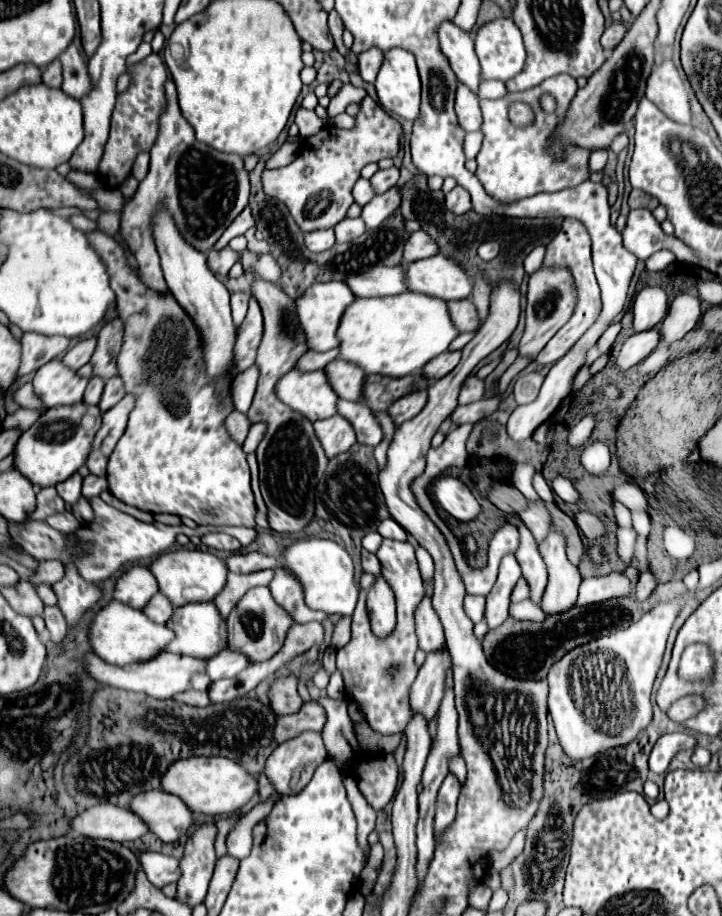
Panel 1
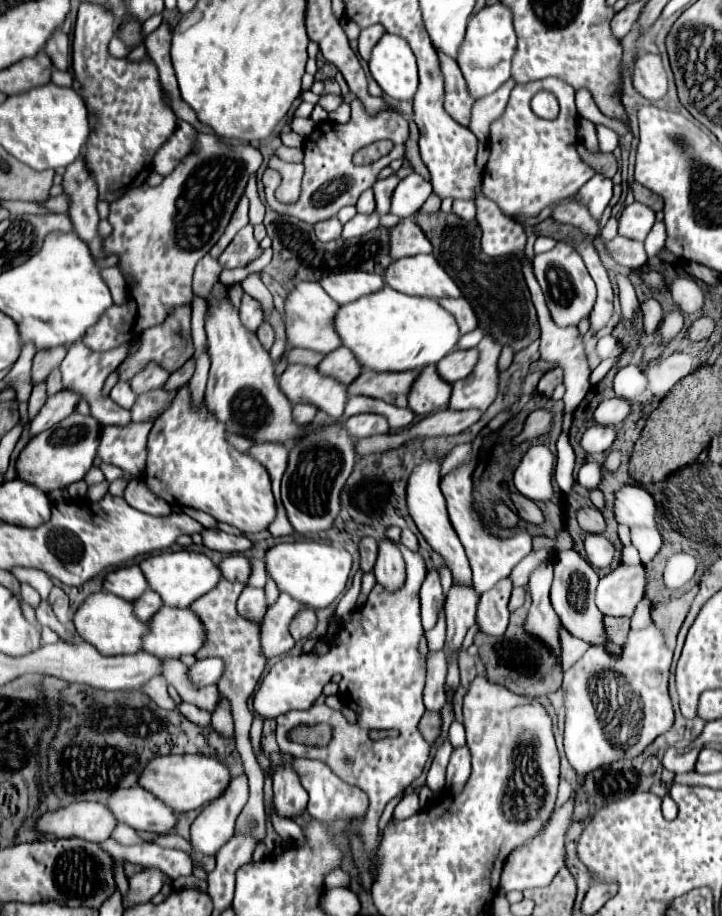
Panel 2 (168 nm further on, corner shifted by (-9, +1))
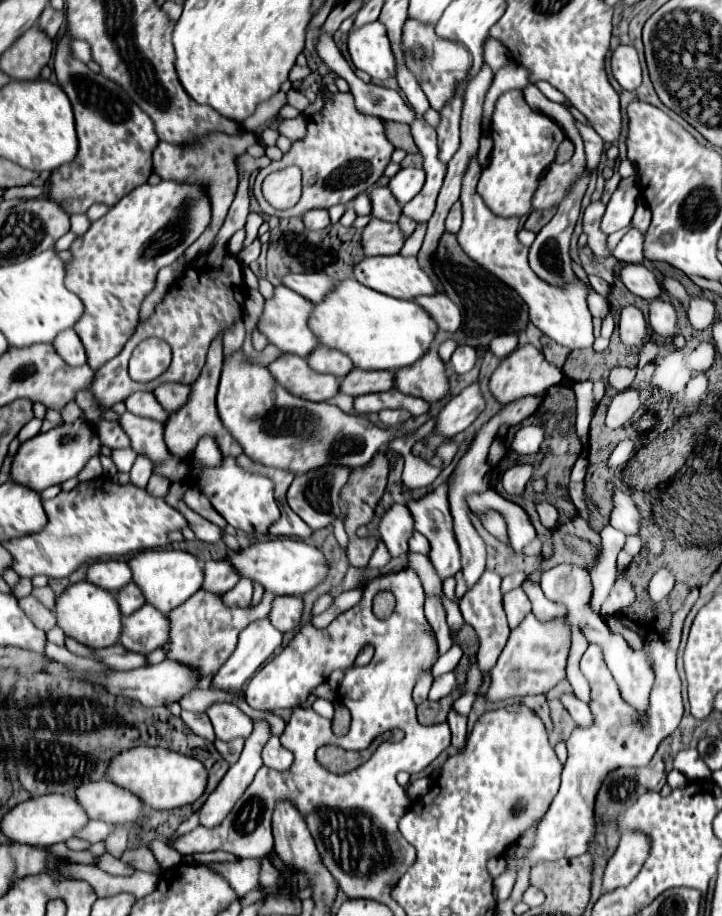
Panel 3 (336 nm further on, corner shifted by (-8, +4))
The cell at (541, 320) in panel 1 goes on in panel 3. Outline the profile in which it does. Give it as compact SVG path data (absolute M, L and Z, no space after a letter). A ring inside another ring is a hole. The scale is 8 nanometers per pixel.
M584 173L580 177L580 183L570 191L570 195L564 199L564 203L560 203L560 209L556 211L554 219L536 235L536 241L530 247L530 267L532 271L544 279L546 283L554 285L554 287L566 287L570 283L578 281L578 275L572 269L572 257L570 257L570 239L574 233L574 225L578 221L580 215L580 201L584 197L588 185L588 173Z

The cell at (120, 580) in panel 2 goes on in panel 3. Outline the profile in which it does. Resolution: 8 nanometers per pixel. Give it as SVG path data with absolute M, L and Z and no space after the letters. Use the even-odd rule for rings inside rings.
M100 561L88 569L88 583L94 583L106 591L120 591L132 581L132 571L126 561Z

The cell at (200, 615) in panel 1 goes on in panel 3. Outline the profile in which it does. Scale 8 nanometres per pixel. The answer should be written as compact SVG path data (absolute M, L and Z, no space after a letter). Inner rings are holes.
M144 605L140 611L122 619L122 635L120 643L128 651L136 651L142 655L152 653L154 649L166 647L170 639L170 623L168 615L156 611L152 605Z

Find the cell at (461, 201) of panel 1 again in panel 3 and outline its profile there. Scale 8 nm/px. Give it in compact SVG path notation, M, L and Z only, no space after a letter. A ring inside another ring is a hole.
M456 201L448 213L448 219L446 219L446 231L450 233L458 233L460 231L460 223L462 223L462 203Z

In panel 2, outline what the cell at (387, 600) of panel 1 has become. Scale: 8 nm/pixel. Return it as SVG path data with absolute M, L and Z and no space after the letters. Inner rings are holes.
M389 538L379 540L379 558L375 562L373 574L387 590L397 590L405 582L405 562L397 542Z

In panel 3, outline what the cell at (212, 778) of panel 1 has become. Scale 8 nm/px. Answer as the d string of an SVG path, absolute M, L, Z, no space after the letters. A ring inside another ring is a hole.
M134 747L132 751L124 751L124 755L120 753L112 759L108 767L108 779L136 793L152 809L176 809L192 805L206 791L208 771L198 759L174 753L170 749Z

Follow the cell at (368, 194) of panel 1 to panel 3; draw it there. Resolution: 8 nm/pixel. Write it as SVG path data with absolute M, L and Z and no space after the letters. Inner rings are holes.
M360 193L350 205L354 207L354 211L358 215L370 215L370 197L368 197L368 193Z

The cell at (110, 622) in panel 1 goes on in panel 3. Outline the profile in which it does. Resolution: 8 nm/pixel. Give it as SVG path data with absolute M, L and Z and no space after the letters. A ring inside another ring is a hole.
M88 581L70 585L56 601L56 619L58 627L74 637L76 641L88 645L88 647L110 647L120 641L122 631L122 613L114 599L114 593L100 589Z

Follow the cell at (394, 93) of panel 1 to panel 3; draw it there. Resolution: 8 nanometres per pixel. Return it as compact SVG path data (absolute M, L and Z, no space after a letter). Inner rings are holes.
M378 21L350 31L348 49L356 69L366 71L376 81L396 77L396 57L386 35L386 27Z

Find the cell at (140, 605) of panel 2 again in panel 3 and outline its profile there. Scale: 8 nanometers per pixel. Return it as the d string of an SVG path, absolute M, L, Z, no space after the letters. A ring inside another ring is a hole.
M128 583L128 587L120 589L118 603L122 605L124 615L132 615L134 611L138 611L140 607L146 605L146 599L144 599L144 593L140 591L140 587L136 583Z

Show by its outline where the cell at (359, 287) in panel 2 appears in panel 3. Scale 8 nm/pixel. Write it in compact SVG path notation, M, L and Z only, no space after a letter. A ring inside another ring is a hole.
M300 273L300 275L286 275L282 279L284 285L288 285L290 289L298 291L300 295L304 295L306 299L320 303L324 301L324 297L336 289L336 281L330 275L324 273Z

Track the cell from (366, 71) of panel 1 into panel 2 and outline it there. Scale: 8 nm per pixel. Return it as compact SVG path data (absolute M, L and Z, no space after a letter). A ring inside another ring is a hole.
M373 24L373 26L367 26L361 30L359 34L359 54L363 60L369 60L369 50L377 44L377 38L381 38L383 34L383 26L381 24Z

